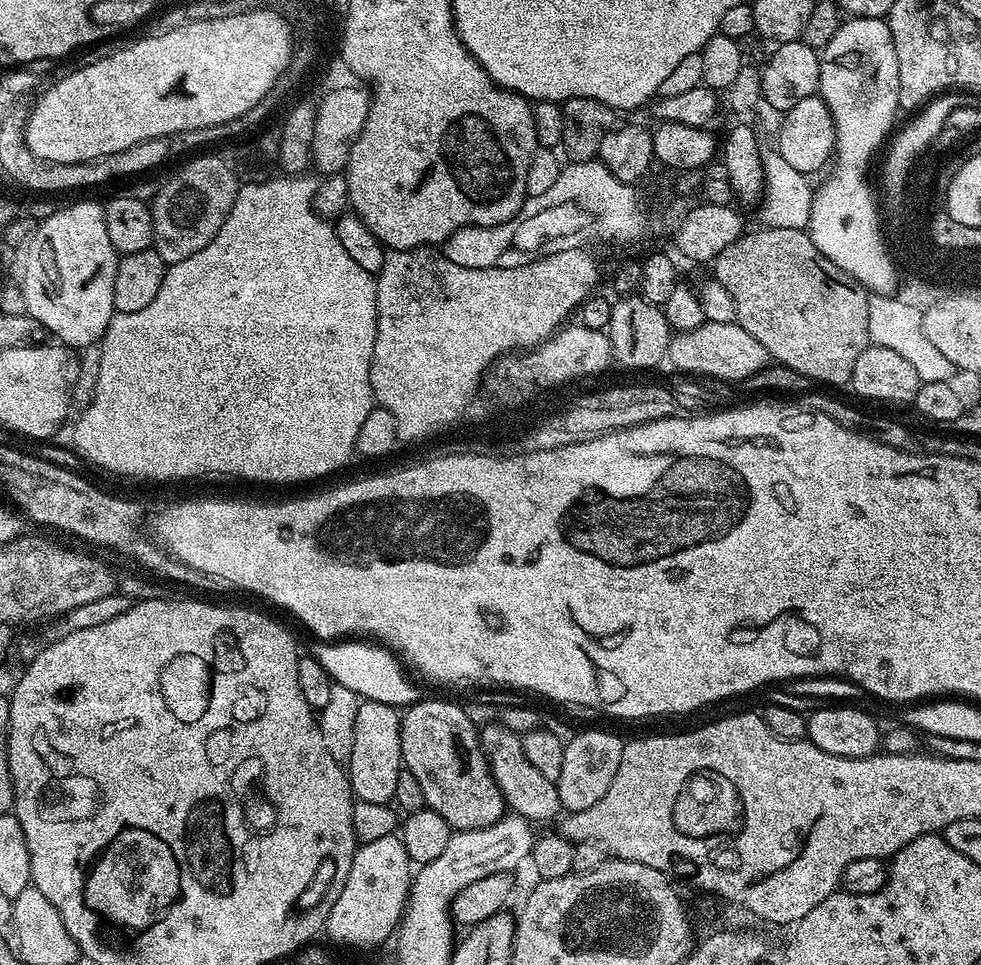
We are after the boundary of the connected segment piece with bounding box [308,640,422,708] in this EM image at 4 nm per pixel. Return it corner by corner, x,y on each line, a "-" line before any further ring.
364,640
321,641
314,643
316,644
308,648
314,659
322,663
323,668
332,676
335,683
346,686
348,690
354,690
361,699
383,702
387,705
394,705
397,708
411,707
417,700
421,699
422,692
419,692
417,686
410,682
405,672
402,671
401,661
387,647

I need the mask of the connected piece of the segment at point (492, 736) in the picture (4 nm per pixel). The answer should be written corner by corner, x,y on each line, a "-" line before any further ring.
493,722
493,724
486,725
485,728
483,725
479,729
479,734
480,747
484,749
484,755
488,757
488,768
492,772
494,782
498,782
498,790
502,790
505,805
515,815
529,822
552,819
555,821
562,812
556,781
545,778
530,763
530,758
526,758
521,733
511,732
503,724

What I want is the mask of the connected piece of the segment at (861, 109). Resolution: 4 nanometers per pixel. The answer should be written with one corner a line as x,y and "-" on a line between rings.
857,16
855,18
848,18
843,21
838,30
838,34
834,34
834,38
830,38
830,42
820,52
820,86
818,89
818,95
826,102
826,106
830,110
832,115
832,121
834,122
834,130
836,131
836,150
834,153
834,165
836,164
836,176
832,176
825,182
821,188
817,187
814,192
814,199
812,202
812,213
808,219
808,227
806,229
809,236
811,236
814,246
818,246
819,252
824,256
830,258
832,262
843,272
850,274
856,281
865,287
870,287
880,292
890,292
895,289
897,267
893,258
886,258
884,256
884,250
882,245
885,241
882,239
882,224
878,219
876,221
876,202
878,206
878,200
872,197
872,188
868,185
864,175
868,172
868,163
872,160
872,155
880,148
880,143
889,139
890,133
888,131
892,128
892,123
896,120
896,112
901,111
900,107
900,95
898,94
898,54
894,50
894,38
890,34
888,29
887,19
881,18
875,20
874,18
866,18
865,16

